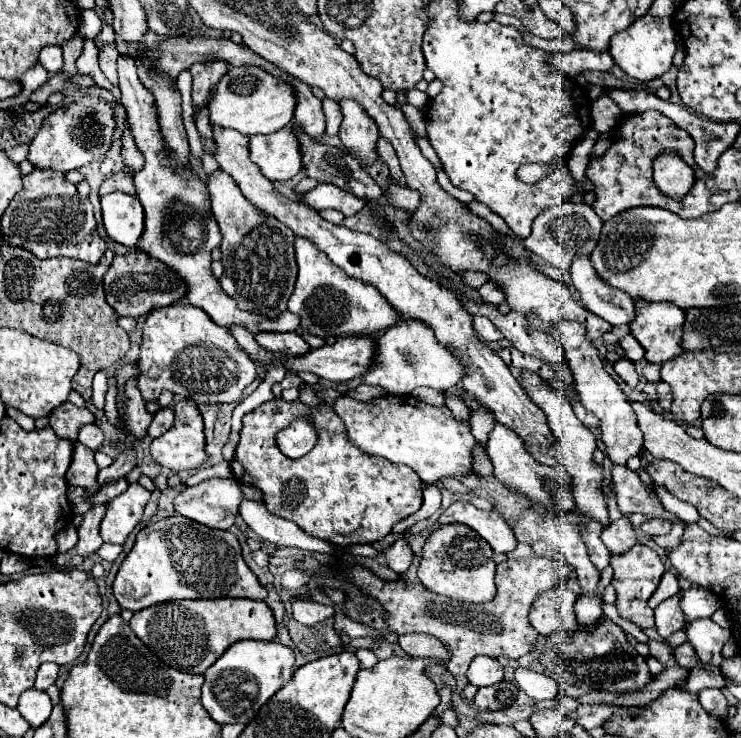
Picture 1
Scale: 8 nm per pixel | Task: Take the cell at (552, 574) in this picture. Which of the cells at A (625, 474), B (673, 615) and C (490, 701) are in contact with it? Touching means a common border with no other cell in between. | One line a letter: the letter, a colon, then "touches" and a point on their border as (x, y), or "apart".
A: apart
B: apart
C: apart

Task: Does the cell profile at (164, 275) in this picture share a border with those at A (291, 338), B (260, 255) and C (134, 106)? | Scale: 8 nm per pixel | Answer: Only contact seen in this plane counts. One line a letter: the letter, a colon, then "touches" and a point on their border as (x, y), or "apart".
A: apart
B: apart
C: touches (169, 268)

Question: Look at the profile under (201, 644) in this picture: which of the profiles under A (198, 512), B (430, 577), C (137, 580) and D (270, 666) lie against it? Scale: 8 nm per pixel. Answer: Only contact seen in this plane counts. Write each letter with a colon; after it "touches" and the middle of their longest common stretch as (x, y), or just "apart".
A: apart
B: apart
C: touches (200, 598)
D: touches (234, 643)

